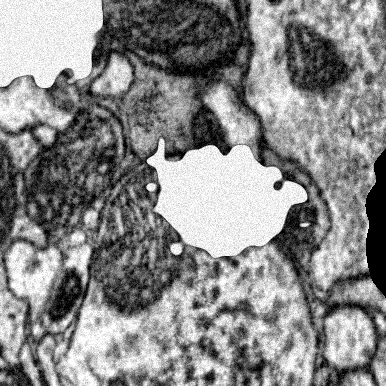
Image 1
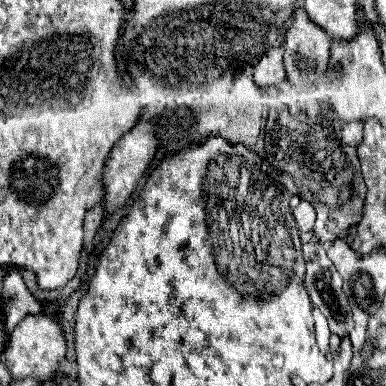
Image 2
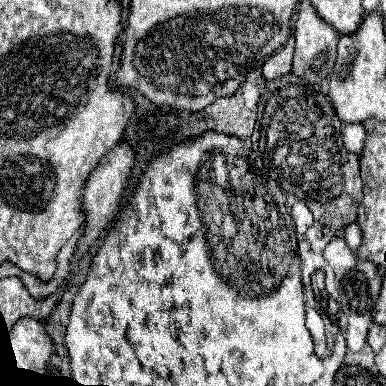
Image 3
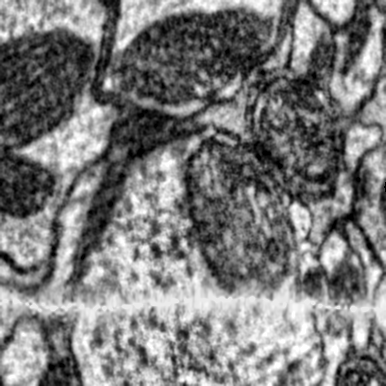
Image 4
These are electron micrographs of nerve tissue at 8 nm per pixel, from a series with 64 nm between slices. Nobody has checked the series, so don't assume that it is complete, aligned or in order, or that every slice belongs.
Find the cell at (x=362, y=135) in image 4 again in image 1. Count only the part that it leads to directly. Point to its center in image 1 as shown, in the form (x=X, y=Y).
(x=45, y=136)

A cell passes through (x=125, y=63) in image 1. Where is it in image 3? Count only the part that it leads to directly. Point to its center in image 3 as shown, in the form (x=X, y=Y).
(x=281, y=63)

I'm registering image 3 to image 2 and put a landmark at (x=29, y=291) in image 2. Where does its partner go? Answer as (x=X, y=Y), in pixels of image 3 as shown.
(x=24, y=292)

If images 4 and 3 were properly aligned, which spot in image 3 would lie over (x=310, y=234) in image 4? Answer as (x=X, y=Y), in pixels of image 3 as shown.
(x=316, y=234)

